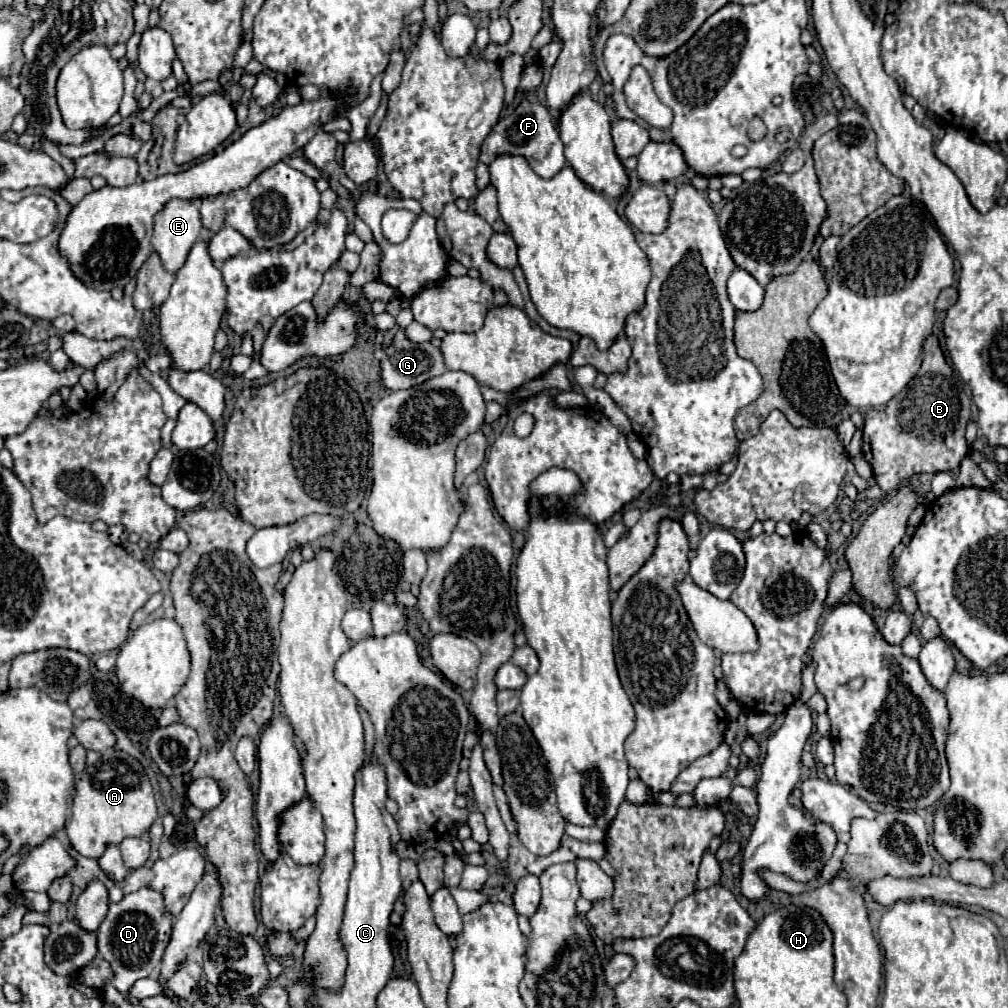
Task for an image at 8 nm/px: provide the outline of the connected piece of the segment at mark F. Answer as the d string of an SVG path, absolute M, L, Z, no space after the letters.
M525 94L523 100L513 108L511 114L503 116L495 128L489 132L481 146L481 156L479 160L489 164L497 154L521 154L527 158L531 168L541 176L541 178L551 178L555 176L563 166L565 166L565 154L563 154L563 142L557 134L557 128L553 124L553 118L539 102L535 94Z

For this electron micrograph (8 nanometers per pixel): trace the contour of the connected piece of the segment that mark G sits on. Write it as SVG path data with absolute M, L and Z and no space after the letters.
M403 308L397 316L397 334L393 338L393 342L387 346L387 358L381 362L381 378L383 378L383 384L385 388L389 390L405 390L405 388L413 388L413 386L419 386L423 384L425 380L429 378L435 378L435 376L441 376L447 368L443 364L443 356L441 356L441 350L435 348L433 344L429 342L421 342L421 344L415 344L411 342L407 336L405 336L405 328L413 322L413 314L409 308Z

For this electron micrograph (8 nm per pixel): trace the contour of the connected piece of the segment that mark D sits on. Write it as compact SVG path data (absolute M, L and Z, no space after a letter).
M139 888L137 892L125 894L121 902L109 904L107 918L101 922L95 934L99 956L107 960L113 970L113 978L109 980L109 984L113 984L121 994L125 994L135 980L151 976L169 944L171 922L173 916L165 910L161 894L157 894L153 888Z

